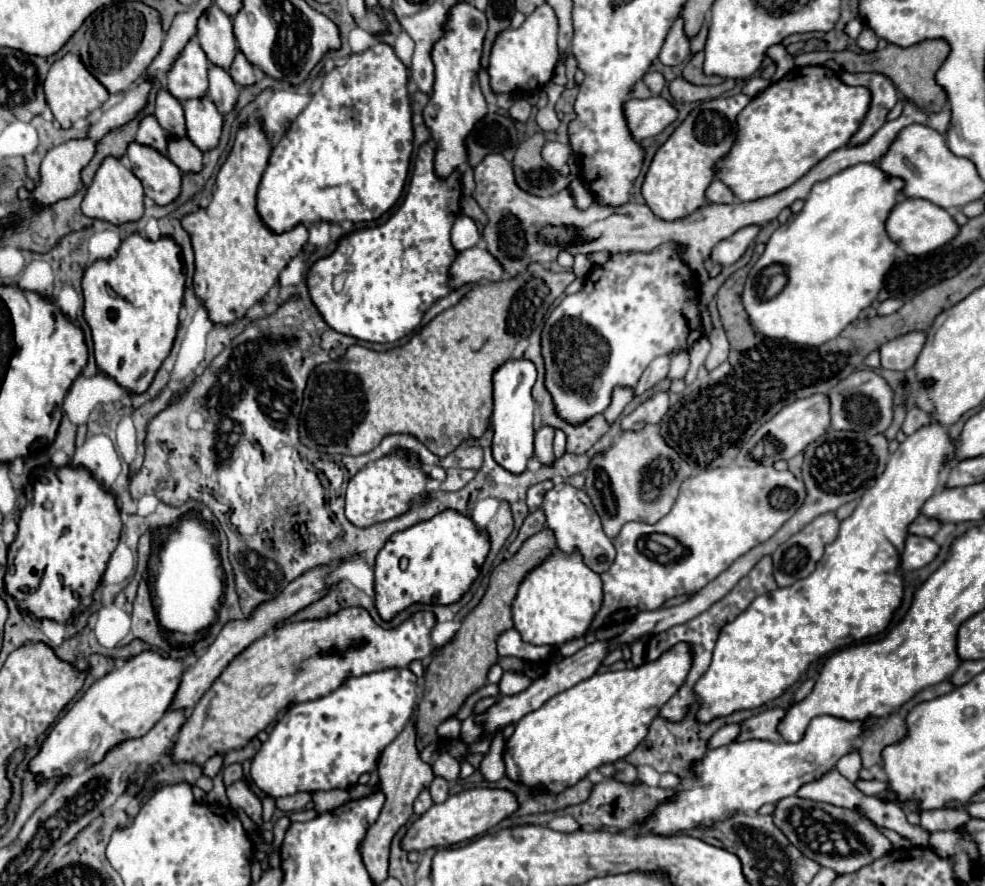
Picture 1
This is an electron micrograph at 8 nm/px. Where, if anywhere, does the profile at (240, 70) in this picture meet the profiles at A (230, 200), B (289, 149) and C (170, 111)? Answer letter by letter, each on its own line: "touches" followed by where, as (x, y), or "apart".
A: apart
B: apart
C: apart

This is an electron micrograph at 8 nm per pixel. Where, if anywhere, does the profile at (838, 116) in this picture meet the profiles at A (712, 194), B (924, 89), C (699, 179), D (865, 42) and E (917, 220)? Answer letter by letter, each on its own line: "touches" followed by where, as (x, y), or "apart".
A: touches (727, 187)
B: touches (809, 65)
C: touches (734, 138)
D: apart
E: apart

